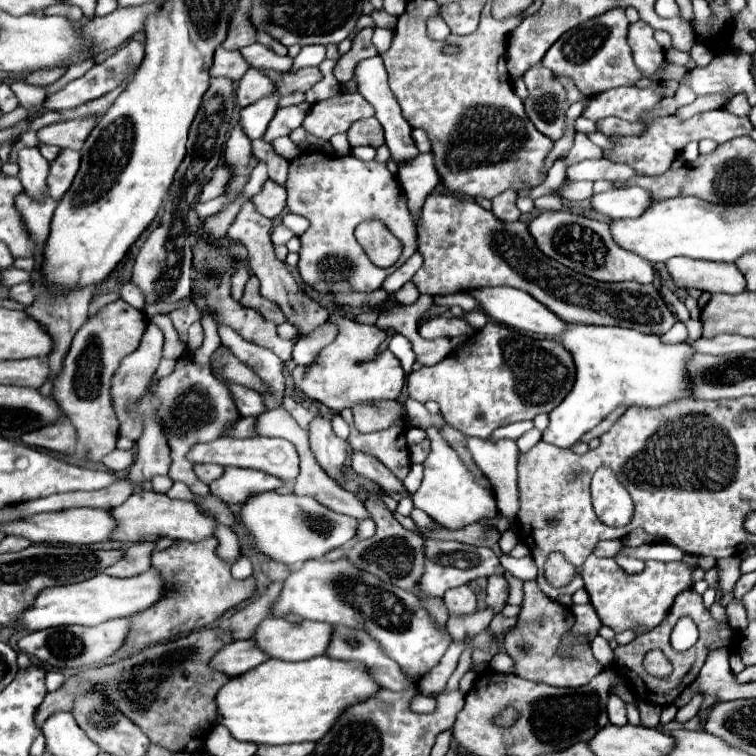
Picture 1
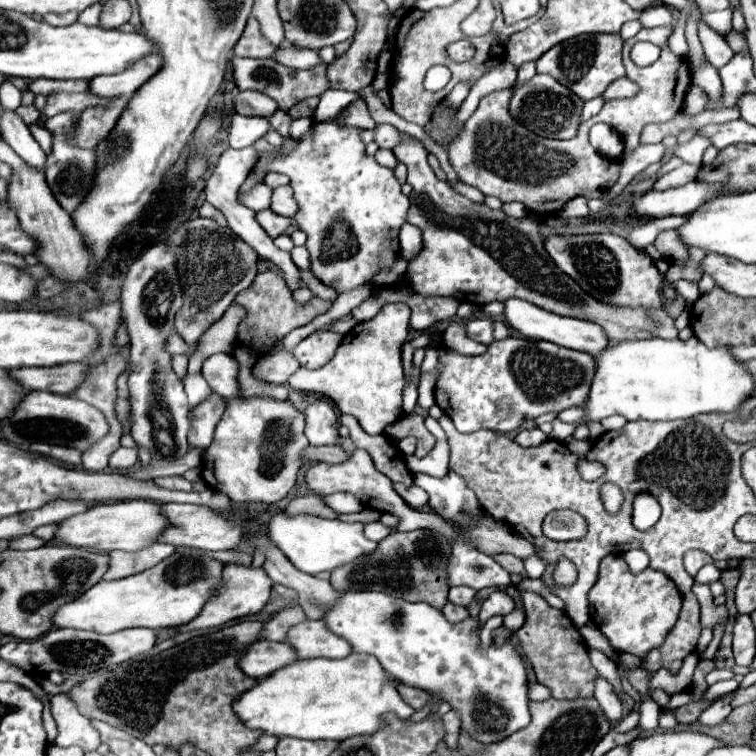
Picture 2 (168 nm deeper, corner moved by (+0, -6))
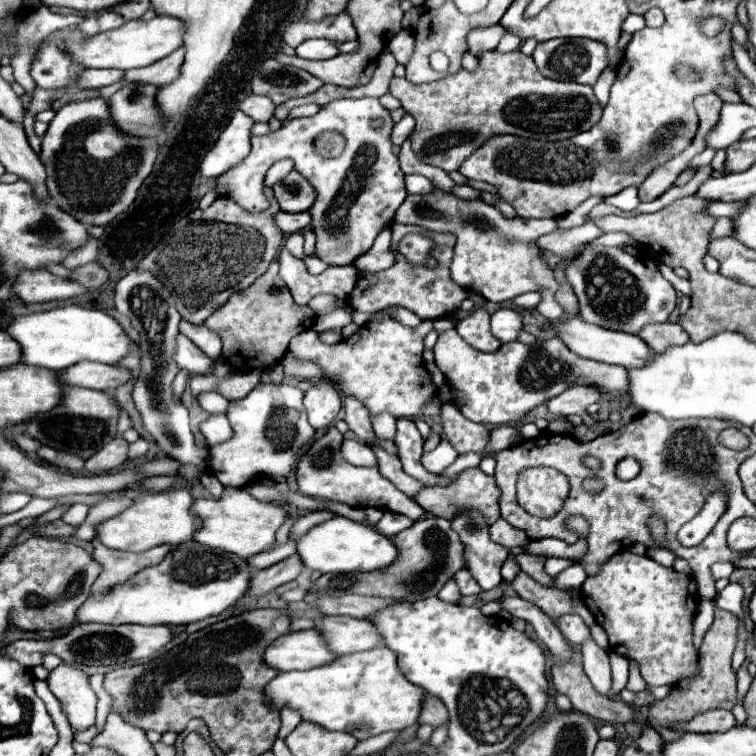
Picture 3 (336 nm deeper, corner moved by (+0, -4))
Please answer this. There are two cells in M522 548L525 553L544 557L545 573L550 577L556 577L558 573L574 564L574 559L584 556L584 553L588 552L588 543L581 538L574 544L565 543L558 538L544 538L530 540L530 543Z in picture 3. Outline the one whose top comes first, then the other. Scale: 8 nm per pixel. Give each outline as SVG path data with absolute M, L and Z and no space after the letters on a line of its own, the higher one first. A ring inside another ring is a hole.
M544 538L537 540L530 540L524 547L525 553L544 558L564 558L574 560L578 557L584 556L588 552L588 543L585 539L579 539L574 544L565 543L561 539Z
M555 557L545 558L544 570L550 577L556 577L558 573L561 573L572 564L574 564L574 560Z

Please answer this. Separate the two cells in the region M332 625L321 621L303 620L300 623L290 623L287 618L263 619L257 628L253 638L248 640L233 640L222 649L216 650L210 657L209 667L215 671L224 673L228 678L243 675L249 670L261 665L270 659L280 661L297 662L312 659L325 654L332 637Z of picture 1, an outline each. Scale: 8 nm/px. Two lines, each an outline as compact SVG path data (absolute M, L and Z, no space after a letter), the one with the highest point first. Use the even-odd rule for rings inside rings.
M269 618L263 619L253 635L253 642L260 652L265 653L270 659L280 661L297 662L312 659L325 654L332 637L332 625L321 621L303 620L300 623L290 623L287 618Z
M252 638L233 640L210 657L209 667L224 673L228 678L243 675L268 660L265 653L255 646Z

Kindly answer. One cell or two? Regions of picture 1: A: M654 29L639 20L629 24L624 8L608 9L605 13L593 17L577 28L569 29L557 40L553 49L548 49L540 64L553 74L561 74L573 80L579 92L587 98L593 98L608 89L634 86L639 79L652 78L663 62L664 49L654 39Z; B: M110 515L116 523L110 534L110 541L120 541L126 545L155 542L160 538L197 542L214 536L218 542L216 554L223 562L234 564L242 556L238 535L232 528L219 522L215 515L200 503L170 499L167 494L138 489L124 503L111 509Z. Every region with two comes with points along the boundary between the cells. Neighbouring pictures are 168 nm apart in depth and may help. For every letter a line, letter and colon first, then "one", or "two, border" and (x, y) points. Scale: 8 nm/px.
A: two, border (630, 25), (627, 28), (627, 42), (634, 63), (644, 77)
B: two, border (197, 503), (196, 507), (198, 510), (213, 521), (213, 535)

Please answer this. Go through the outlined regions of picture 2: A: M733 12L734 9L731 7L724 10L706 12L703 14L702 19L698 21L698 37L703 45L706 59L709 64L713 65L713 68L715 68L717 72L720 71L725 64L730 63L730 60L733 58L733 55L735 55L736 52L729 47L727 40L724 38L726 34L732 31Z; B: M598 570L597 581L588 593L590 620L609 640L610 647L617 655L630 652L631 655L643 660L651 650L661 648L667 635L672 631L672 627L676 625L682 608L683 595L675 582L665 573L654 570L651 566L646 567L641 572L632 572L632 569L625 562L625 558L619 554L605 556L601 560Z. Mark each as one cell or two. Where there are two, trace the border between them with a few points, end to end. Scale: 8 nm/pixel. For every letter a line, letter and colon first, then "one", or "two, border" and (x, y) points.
A: two, border (701, 20), (712, 28), (723, 38)
B: one

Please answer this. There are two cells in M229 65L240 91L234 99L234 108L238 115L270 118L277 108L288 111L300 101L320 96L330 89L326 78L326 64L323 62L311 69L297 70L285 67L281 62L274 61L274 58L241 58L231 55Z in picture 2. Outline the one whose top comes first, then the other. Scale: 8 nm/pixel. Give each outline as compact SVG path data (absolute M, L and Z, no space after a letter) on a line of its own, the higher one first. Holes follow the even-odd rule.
M231 55L229 65L240 92L258 91L258 93L265 93L265 95L274 99L281 111L288 111L290 107L300 101L309 97L320 96L330 89L330 83L326 78L326 64L323 62L311 69L297 70L292 67L285 67L281 62L274 61L274 58L241 58Z
M241 91L234 99L236 114L270 118L277 111L277 103L265 93Z

